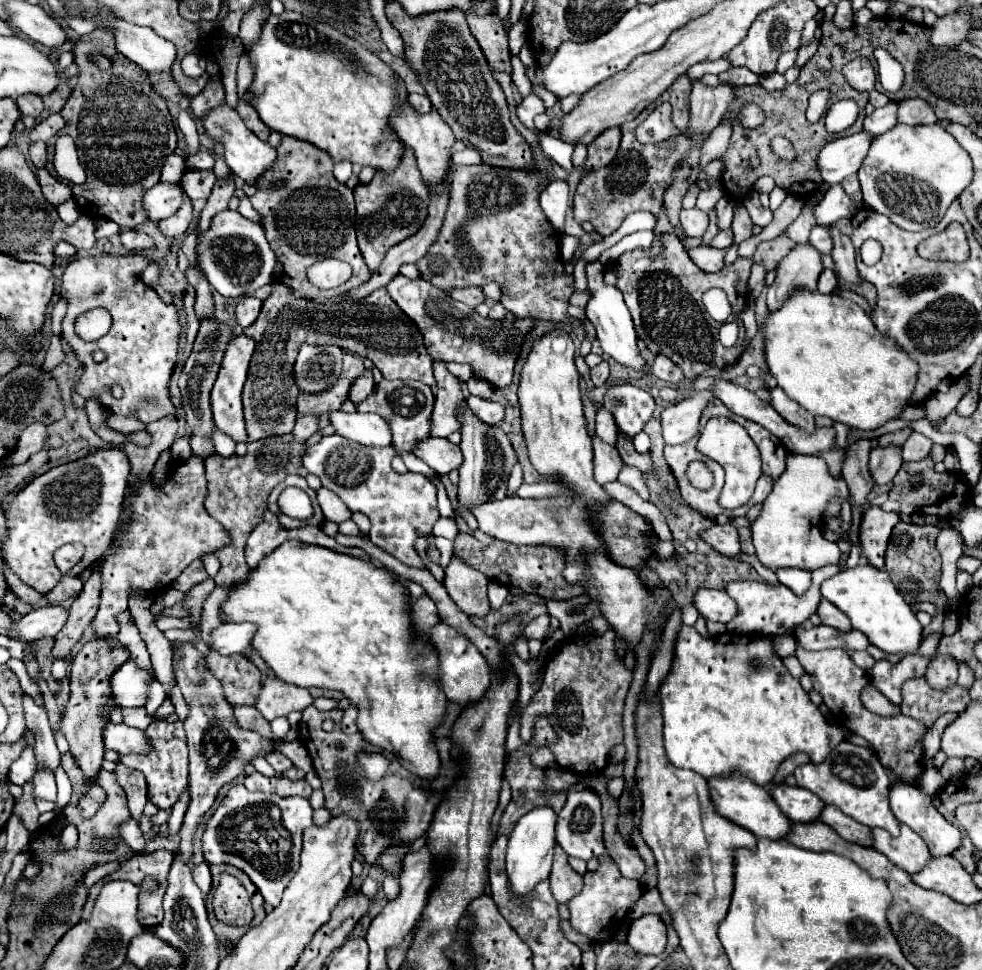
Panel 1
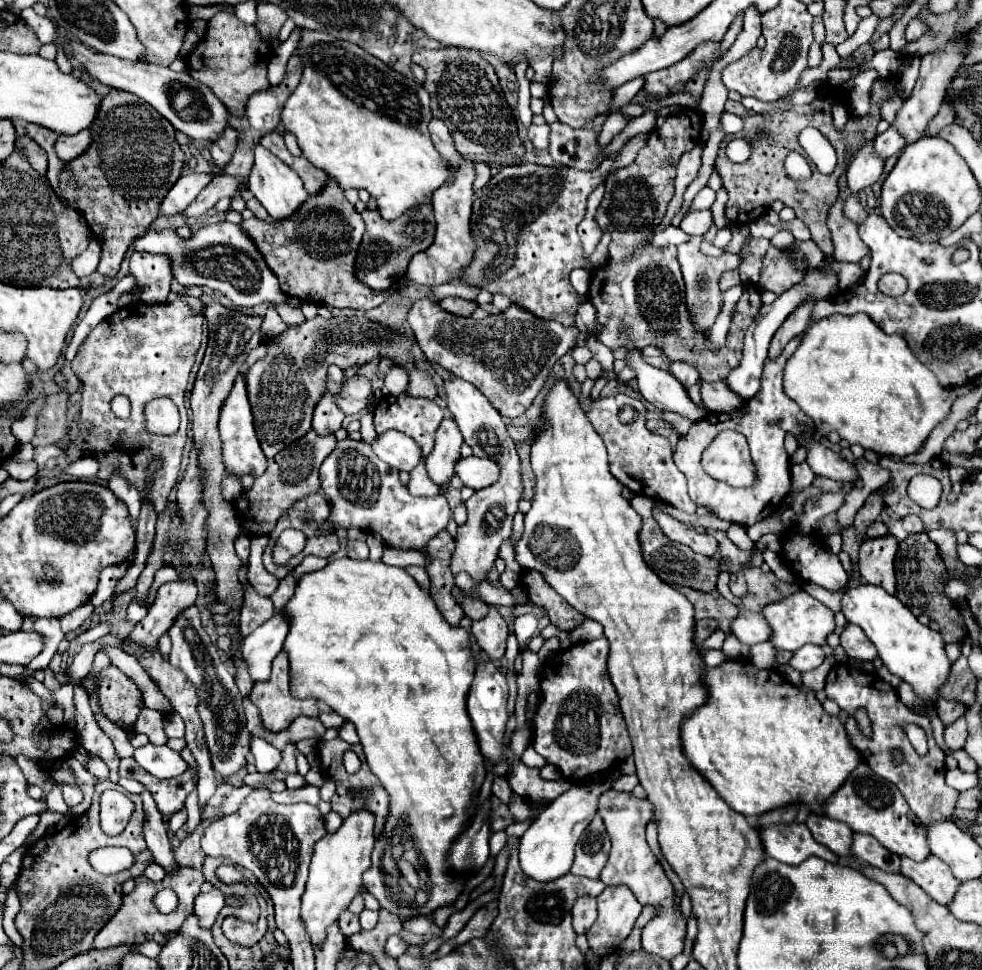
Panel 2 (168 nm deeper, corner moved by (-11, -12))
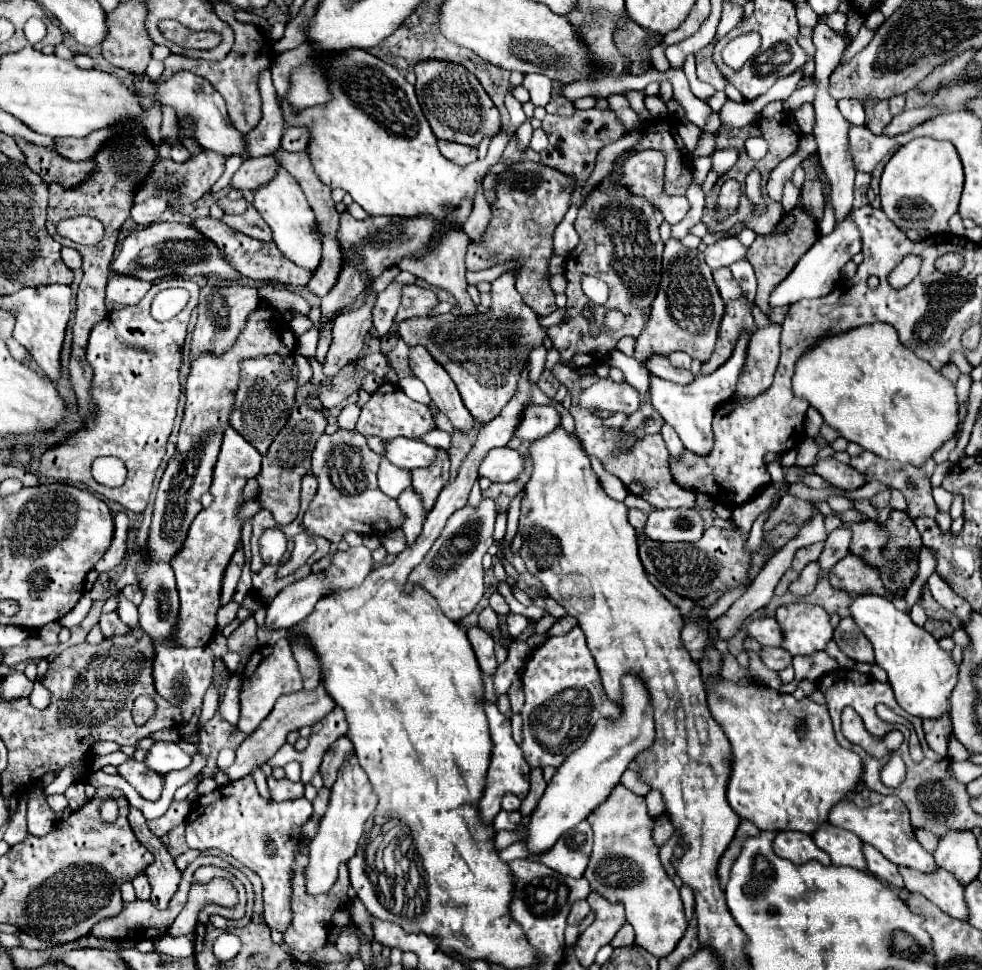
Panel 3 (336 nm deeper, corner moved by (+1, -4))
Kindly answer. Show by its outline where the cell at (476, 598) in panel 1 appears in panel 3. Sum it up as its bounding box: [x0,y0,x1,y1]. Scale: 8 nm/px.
[468,626,498,676]

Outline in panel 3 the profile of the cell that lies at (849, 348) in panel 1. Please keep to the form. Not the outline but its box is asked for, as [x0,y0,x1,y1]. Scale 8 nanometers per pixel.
[792,322,960,466]

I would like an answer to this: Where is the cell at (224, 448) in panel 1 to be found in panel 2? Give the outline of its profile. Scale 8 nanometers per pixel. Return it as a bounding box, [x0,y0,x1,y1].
[222,476,242,505]

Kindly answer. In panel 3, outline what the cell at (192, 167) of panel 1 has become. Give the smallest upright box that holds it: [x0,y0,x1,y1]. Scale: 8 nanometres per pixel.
[130,194,168,226]

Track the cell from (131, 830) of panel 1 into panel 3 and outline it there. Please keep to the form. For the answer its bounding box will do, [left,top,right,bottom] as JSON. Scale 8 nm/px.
[132,874,150,900]

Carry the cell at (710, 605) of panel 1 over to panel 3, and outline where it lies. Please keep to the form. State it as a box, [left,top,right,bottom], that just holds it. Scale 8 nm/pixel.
[746,618,782,648]

